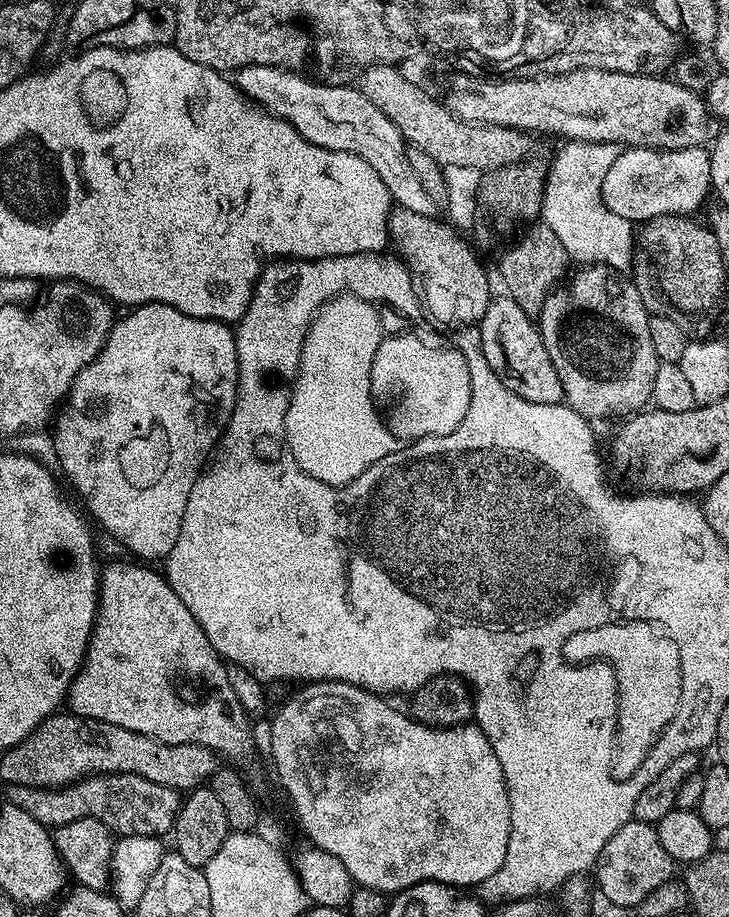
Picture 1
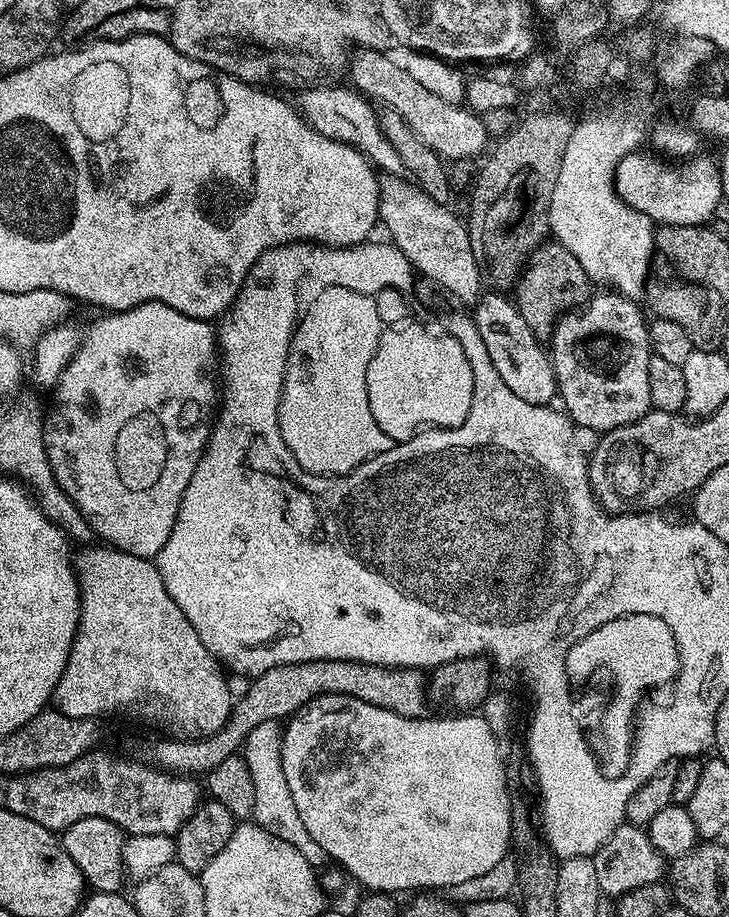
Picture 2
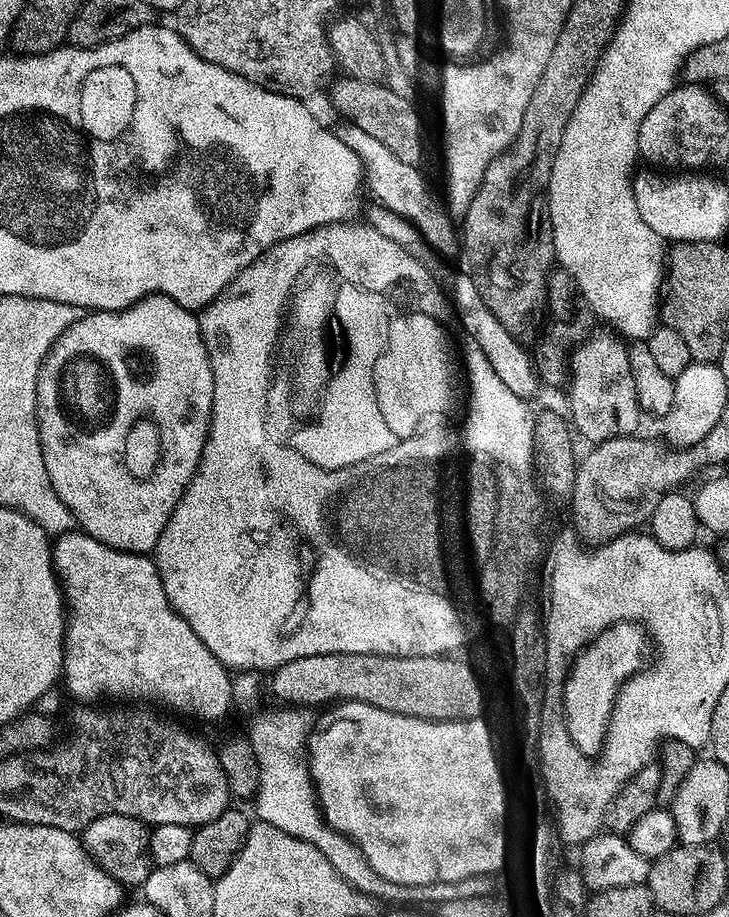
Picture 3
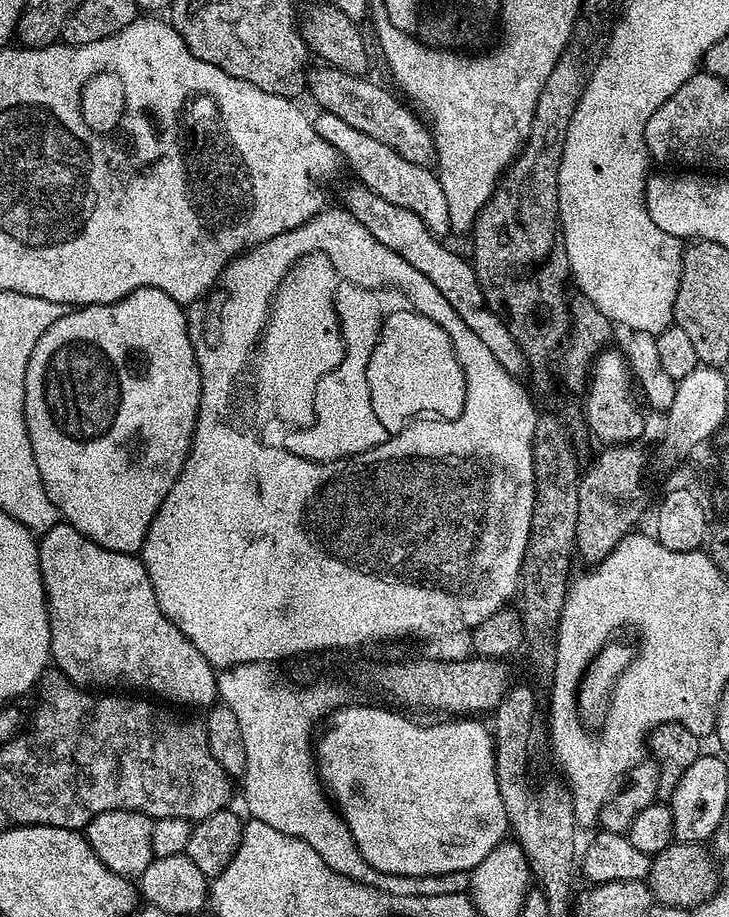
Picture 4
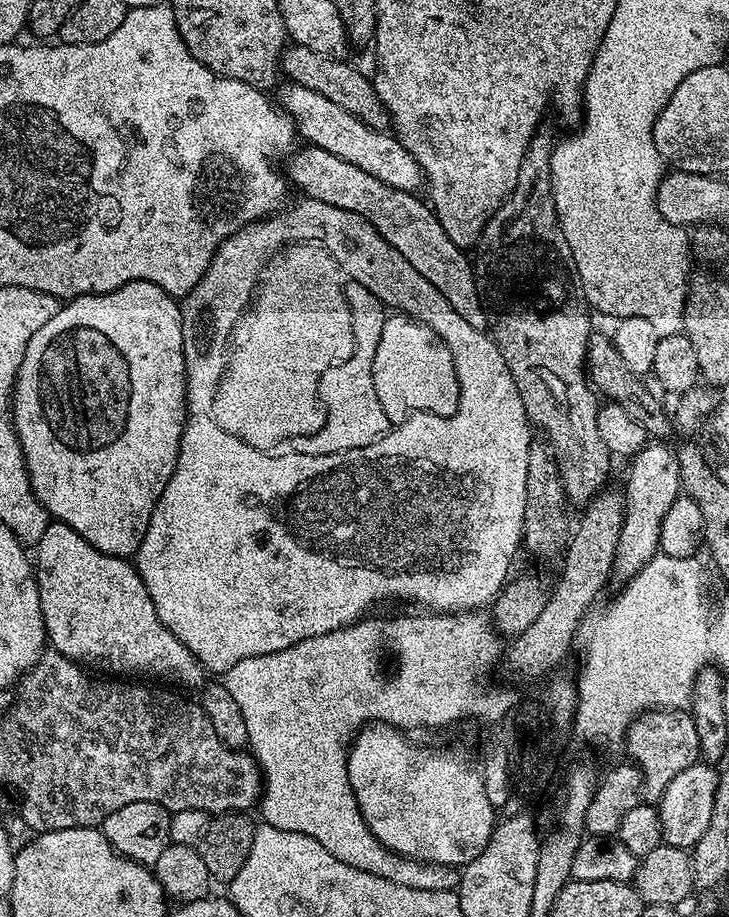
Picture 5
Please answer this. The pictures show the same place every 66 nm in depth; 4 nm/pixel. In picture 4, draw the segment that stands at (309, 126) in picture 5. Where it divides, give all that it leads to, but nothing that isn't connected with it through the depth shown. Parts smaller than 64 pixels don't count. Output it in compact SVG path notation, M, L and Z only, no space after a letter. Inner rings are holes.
M321 111L315 117L316 130L330 146L341 156L341 159L352 167L352 172L359 183L365 184L374 194L386 198L386 202L394 202L394 206L402 206L410 210L435 236L444 238L449 235L448 207L446 196L440 185L439 175L431 167L421 166L402 158L390 146L378 142L378 138L370 138L370 134L362 134L362 130L354 130L347 122L342 122L334 114Z

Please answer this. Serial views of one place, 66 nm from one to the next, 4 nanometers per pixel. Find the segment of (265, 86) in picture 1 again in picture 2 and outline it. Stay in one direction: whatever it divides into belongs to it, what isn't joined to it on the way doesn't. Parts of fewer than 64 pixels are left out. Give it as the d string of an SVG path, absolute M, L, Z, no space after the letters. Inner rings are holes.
M333 86L306 88L299 93L299 96L298 111L304 117L304 121L319 136L325 136L331 140L349 144L351 148L357 148L381 173L400 176L404 172L402 158L398 158L398 150L394 150L394 146L390 146L380 125L377 111L372 110L373 105L361 93L348 86Z

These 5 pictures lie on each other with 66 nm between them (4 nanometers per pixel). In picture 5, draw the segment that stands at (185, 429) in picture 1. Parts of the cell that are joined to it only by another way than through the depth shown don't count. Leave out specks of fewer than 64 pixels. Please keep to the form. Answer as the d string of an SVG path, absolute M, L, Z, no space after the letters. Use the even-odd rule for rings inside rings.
M135 280L126 282L113 292L96 292L93 296L77 296L69 299L60 307L58 314L54 314L54 318L50 318L50 322L46 322L46 326L42 326L42 330L38 330L30 338L24 357L18 366L10 401L12 426L16 430L16 437L24 455L32 489L49 517L82 534L82 538L86 538L90 546L102 550L102 554L121 558L135 557L148 529L150 518L154 514L154 506L162 490L166 490L166 482L170 482L170 474L174 474L174 466L178 462L178 450L186 415L185 402L186 368L182 346L182 314L177 297L170 295L165 288L154 282Z

